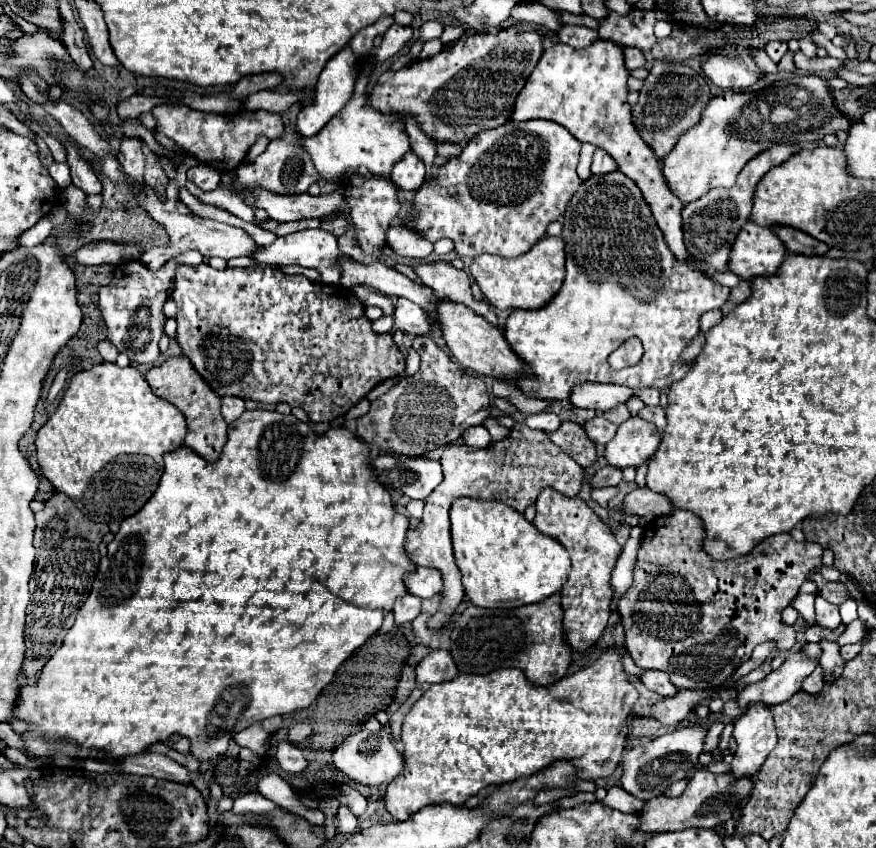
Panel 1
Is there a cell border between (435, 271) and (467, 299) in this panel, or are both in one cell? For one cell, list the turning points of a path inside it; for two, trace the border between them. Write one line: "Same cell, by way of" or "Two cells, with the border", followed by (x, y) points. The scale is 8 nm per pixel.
Same cell, by way of (454, 280)

